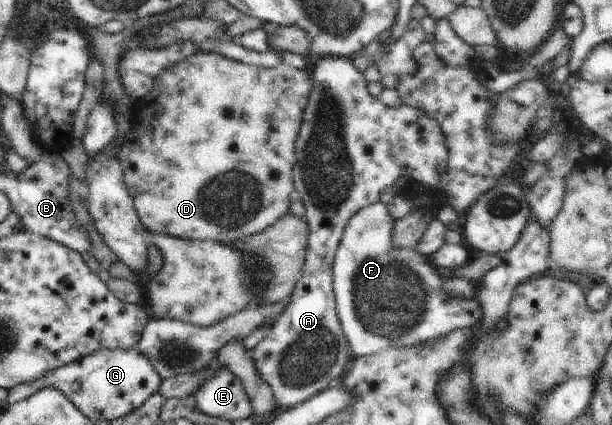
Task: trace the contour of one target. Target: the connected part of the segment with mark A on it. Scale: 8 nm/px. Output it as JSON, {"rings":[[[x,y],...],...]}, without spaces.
{"rings":[[[325,56],[325,58],[318,60],[316,66],[314,66],[314,70],[312,70],[312,89],[310,90],[308,103],[306,104],[306,109],[304,110],[300,133],[298,134],[298,138],[296,138],[296,147],[294,148],[295,164],[292,174],[295,192],[298,194],[298,198],[300,198],[302,204],[304,204],[305,219],[307,220],[310,230],[306,248],[305,264],[302,268],[300,280],[298,280],[294,291],[289,297],[288,305],[284,308],[284,313],[271,325],[271,329],[268,331],[266,338],[264,338],[251,353],[251,358],[254,360],[254,364],[256,364],[258,375],[271,387],[274,400],[276,400],[277,405],[280,407],[297,406],[298,404],[313,398],[316,394],[327,390],[344,376],[344,366],[346,366],[346,362],[348,362],[350,358],[354,358],[348,344],[348,340],[345,338],[344,332],[342,331],[340,320],[337,316],[332,274],[334,256],[347,223],[352,219],[352,216],[357,214],[361,209],[364,209],[366,206],[370,206],[370,204],[379,202],[380,193],[386,187],[392,185],[394,186],[394,182],[396,182],[400,176],[411,177],[418,184],[421,184],[424,187],[432,188],[438,186],[438,182],[440,182],[442,174],[446,172],[446,168],[448,167],[450,154],[447,141],[440,124],[432,120],[430,116],[426,116],[426,114],[424,114],[422,110],[418,110],[418,108],[410,107],[406,104],[402,104],[399,108],[390,108],[386,106],[384,102],[378,100],[378,97],[370,95],[367,90],[367,85],[368,83],[364,74],[362,72],[358,72],[356,66],[354,66],[350,59],[343,58],[342,56]]]}

